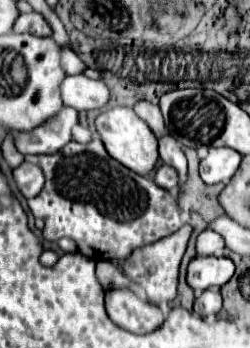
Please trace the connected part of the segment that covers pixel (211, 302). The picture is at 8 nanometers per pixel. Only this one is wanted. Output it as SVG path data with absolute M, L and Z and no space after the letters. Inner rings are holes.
M210 287L202 293L198 293L196 303L194 303L194 313L206 317L206 315L218 313L220 309L222 309L222 297L220 297L218 287Z

